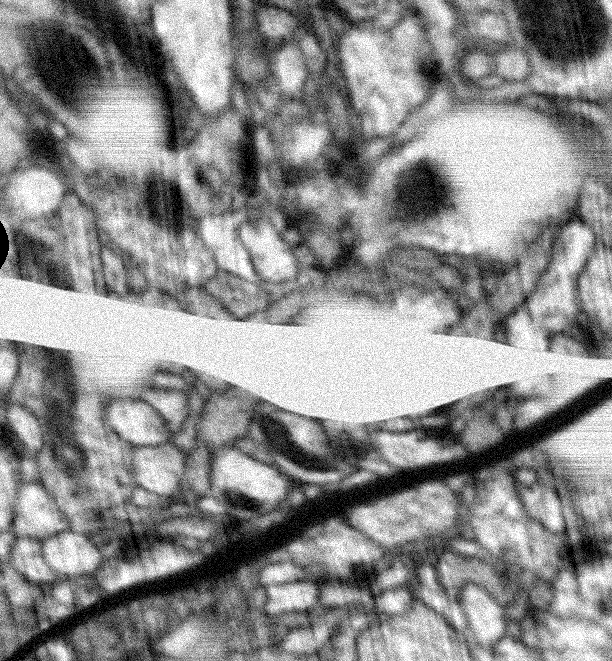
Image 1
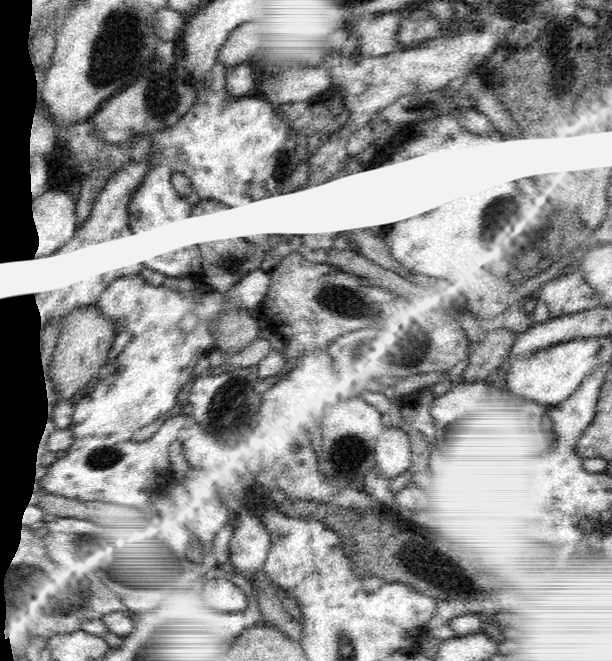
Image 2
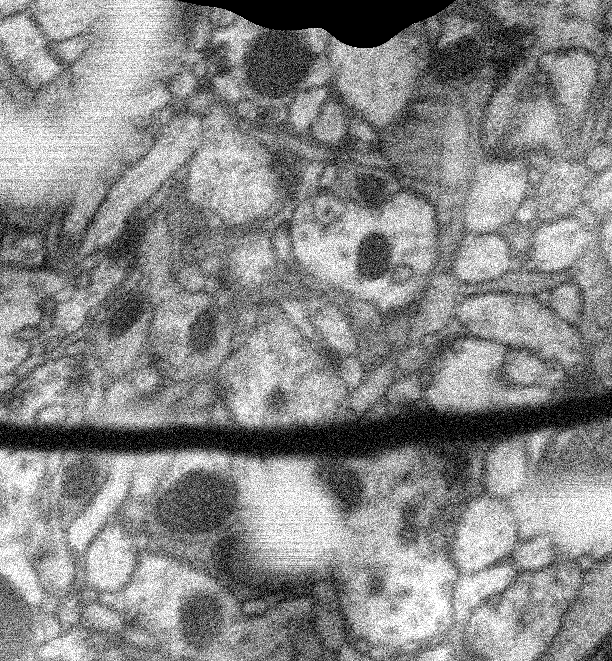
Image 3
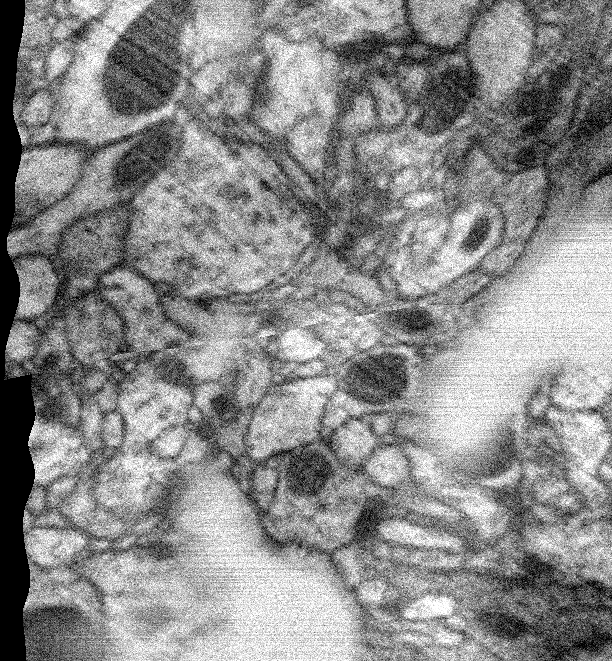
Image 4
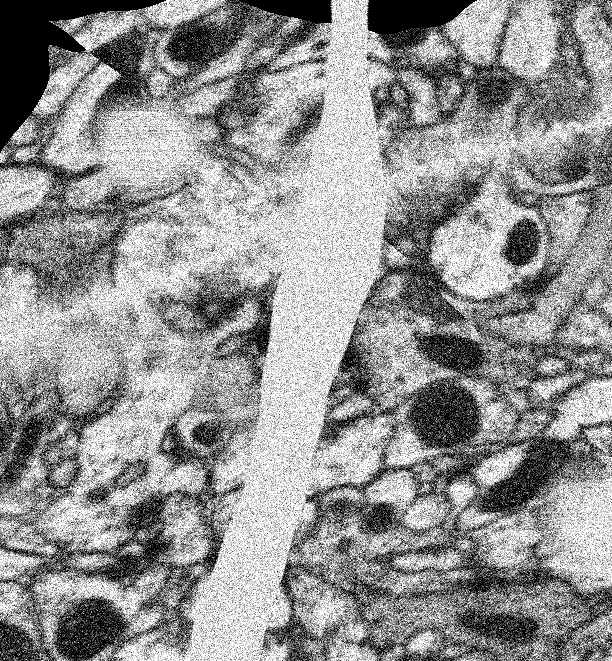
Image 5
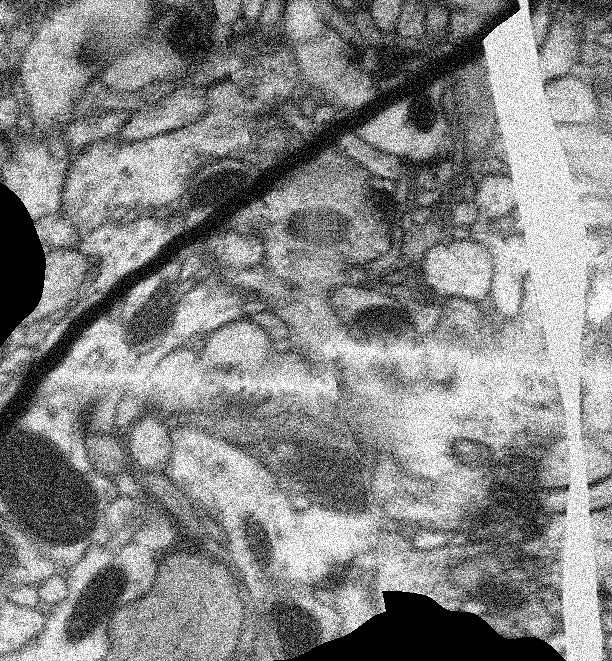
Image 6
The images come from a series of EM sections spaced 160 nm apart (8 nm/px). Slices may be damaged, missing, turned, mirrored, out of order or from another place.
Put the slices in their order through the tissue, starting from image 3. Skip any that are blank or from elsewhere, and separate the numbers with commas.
3, 6, 2, 5, 4, 1

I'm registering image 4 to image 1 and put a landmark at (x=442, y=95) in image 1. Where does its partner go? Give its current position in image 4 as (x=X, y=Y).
(x=250, y=127)

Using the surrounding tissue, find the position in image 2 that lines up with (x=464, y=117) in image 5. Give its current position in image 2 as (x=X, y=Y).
(x=438, y=40)

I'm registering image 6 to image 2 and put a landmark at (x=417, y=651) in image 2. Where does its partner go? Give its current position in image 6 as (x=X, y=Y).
(x=339, y=587)

